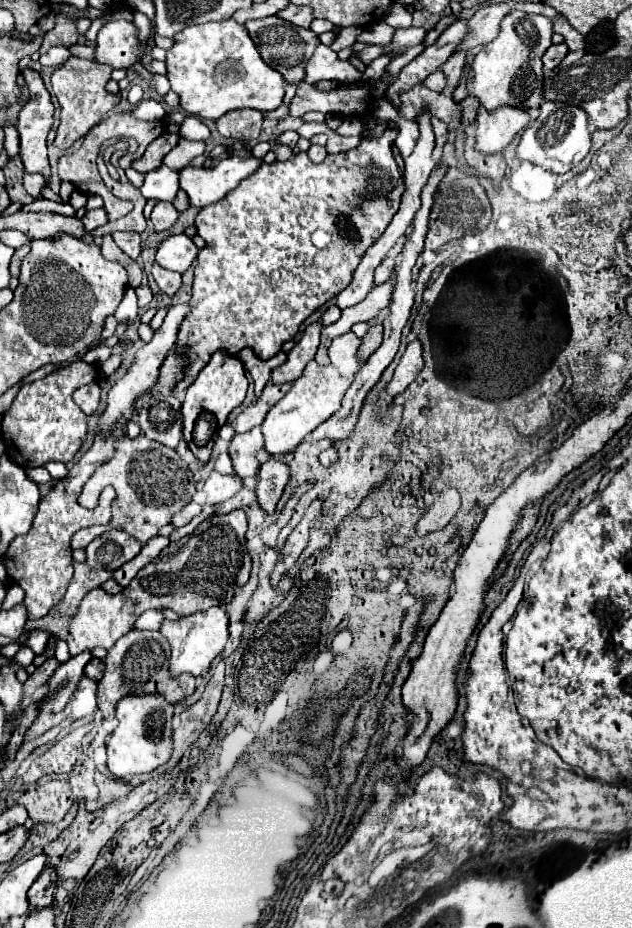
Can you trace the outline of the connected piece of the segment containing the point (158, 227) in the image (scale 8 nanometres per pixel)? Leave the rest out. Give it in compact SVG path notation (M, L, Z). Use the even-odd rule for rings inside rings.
M159 201L155 207L153 207L153 213L151 213L151 221L155 225L155 231L165 231L169 229L179 217L179 211L175 209L173 203L169 201Z

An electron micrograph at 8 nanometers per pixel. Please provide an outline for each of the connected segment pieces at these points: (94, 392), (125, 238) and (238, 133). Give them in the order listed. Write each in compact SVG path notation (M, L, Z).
M91 383L91 385L85 385L85 387L77 389L77 391L75 391L75 403L77 403L87 415L97 413L99 403L101 403L99 385L97 385L97 383Z
M115 231L113 239L131 259L139 257L139 251L141 251L139 249L139 233L135 233L135 231Z
M235 109L229 111L227 115L219 117L217 121L217 131L223 137L231 139L257 139L263 123L263 113L255 109Z

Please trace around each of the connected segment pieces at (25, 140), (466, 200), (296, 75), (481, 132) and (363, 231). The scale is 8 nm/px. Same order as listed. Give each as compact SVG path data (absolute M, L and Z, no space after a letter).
M25 67L21 73L23 73L25 81L27 81L31 97L23 105L23 109L19 111L19 125L17 125L19 139L21 139L21 153L19 155L23 159L25 171L29 171L29 173L43 173L45 181L49 181L49 163L47 163L47 145L45 145L45 139L47 139L47 133L49 133L51 125L53 125L53 103L51 103L49 91L47 91L39 71Z
M449 169L439 183L439 191L437 191L433 207L431 207L429 233L425 237L425 247L437 251L453 239L461 239L465 235L483 231L489 225L489 221L491 221L491 205L485 195L485 189L477 183L475 177L471 177L459 169Z
M271 15L271 17L263 17L263 19L253 19L245 23L253 43L257 45L263 61L277 69L279 73L283 73L287 83L301 83L303 79L303 67L307 63L307 59L313 55L315 47L319 45L319 37L311 31L311 29L301 29L295 27L293 23L283 21L279 15Z
M483 107L475 119L475 151L483 155L503 153L503 149L521 133L529 123L525 111L515 111L515 107L501 107L499 111L487 113Z
M387 129L383 133L383 137L379 137L379 139L363 139L359 147L355 147L355 149L351 149L347 153L327 155L327 159L323 163L317 163L317 165L303 151L293 155L291 159L287 159L283 163L281 161L275 161L271 165L261 163L261 167L253 175L243 179L237 189L229 191L221 201L217 201L213 205L207 205L207 207L203 207L199 211L199 215L195 219L195 227L197 227L197 233L205 239L205 247L197 255L191 311L183 319L183 323L179 327L179 337L177 337L177 343L187 343L187 347L191 347L191 381L209 363L211 355L215 351L219 351L219 349L225 349L231 355L237 355L237 351L241 351L243 347L251 347L261 359L271 359L273 355L277 355L281 351L285 341L295 339L295 335L299 331L299 325L313 311L317 311L321 305L325 305L331 297L335 297L339 291L343 291L351 283L351 279L353 279L351 275L353 275L355 267L359 265L359 259L383 235L383 231L391 223L393 215L399 211L401 195L405 193L403 175L401 175L401 169L399 169L399 165L395 161L395 155L393 155L395 137L397 137L397 129Z

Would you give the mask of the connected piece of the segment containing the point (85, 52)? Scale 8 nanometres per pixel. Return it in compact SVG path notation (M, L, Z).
M71 45L69 51L81 59L95 59L95 45Z

